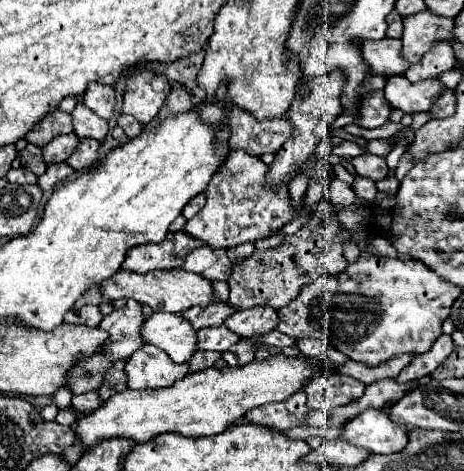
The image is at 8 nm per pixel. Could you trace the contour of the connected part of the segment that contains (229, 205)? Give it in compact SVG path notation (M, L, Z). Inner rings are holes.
M244 150L230 152L206 188L208 200L204 208L194 218L190 218L182 230L192 238L202 240L210 248L232 248L248 240L266 238L280 230L284 224L298 216L300 208L290 204L288 182L286 186L278 186L278 190L264 188L262 178L266 170L268 166L264 162L246 154Z

